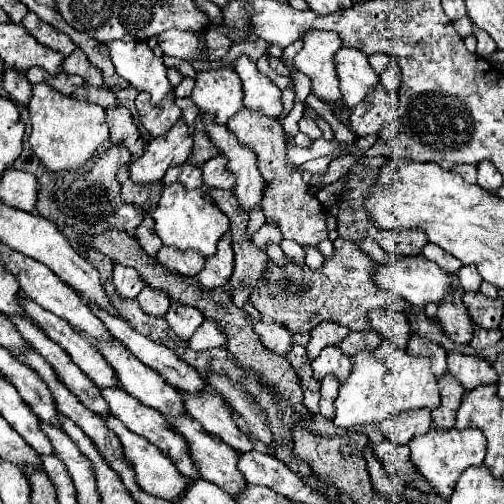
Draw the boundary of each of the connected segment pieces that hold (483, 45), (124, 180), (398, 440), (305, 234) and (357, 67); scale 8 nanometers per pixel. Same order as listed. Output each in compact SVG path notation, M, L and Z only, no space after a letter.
M473 25L473 35L477 37L477 55L487 59L491 53L497 51L497 45L495 41L489 37L489 33L485 33L483 29L479 29L477 25Z
M129 163L121 165L119 169L119 181L121 181L121 195L125 199L125 203L131 203L131 205L139 205L143 209L143 213L151 213L151 207L155 205L155 199L153 197L159 197L161 191L163 191L163 181L159 183L153 183L149 187L141 187L137 183L131 181L131 175L129 175Z
M415 409L393 415L389 421L389 429L385 437L395 445L407 445L413 435L423 435L431 429L431 411L429 409Z
M243 107L237 115L233 115L227 121L227 127L235 133L235 137L243 145L249 145L257 153L257 165L259 165L259 169L263 169L263 177L267 181L267 189L263 195L265 217L279 225L285 239L293 239L303 247L305 245L317 247L317 243L323 241L329 233L327 225L325 225L325 209L319 203L319 199L307 195L309 185L305 185L301 181L301 173L295 171L293 165L287 165L287 161L285 161L287 141L283 137L281 123L273 117L267 117L267 115L261 115L257 111Z
M341 47L335 53L335 71L343 103L347 107L355 107L365 101L365 95L379 83L379 75L371 69L367 55L353 47Z

